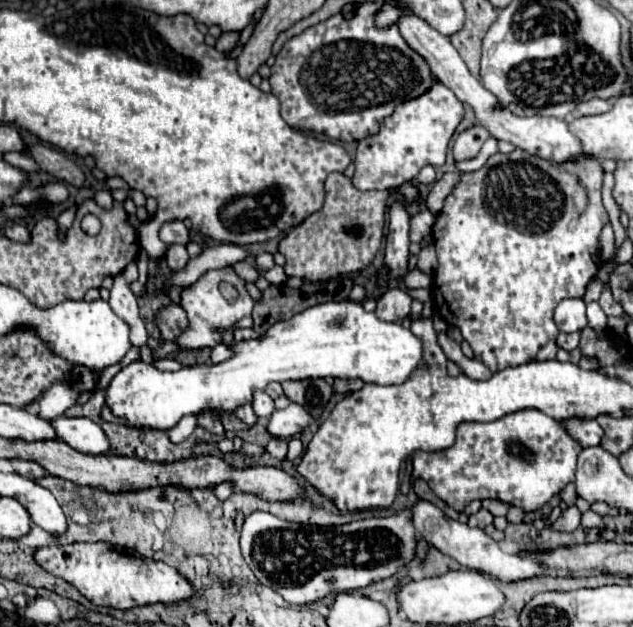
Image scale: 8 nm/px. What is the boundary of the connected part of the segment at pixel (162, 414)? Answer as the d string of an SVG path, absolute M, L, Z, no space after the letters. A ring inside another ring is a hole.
M338 301L338 303L320 303L302 313L296 313L292 319L274 323L258 339L238 341L232 347L232 357L220 363L198 363L182 367L178 371L158 371L152 363L134 361L122 367L106 389L106 407L112 415L126 419L132 429L156 429L170 431L186 415L202 415L214 411L218 415L234 413L238 407L252 403L254 389L264 391L272 381L304 381L320 377L342 377L342 379L362 379L364 383L376 385L394 385L404 383L422 361L422 341L410 329L400 323L384 323L374 313L368 313L362 303L356 301Z

